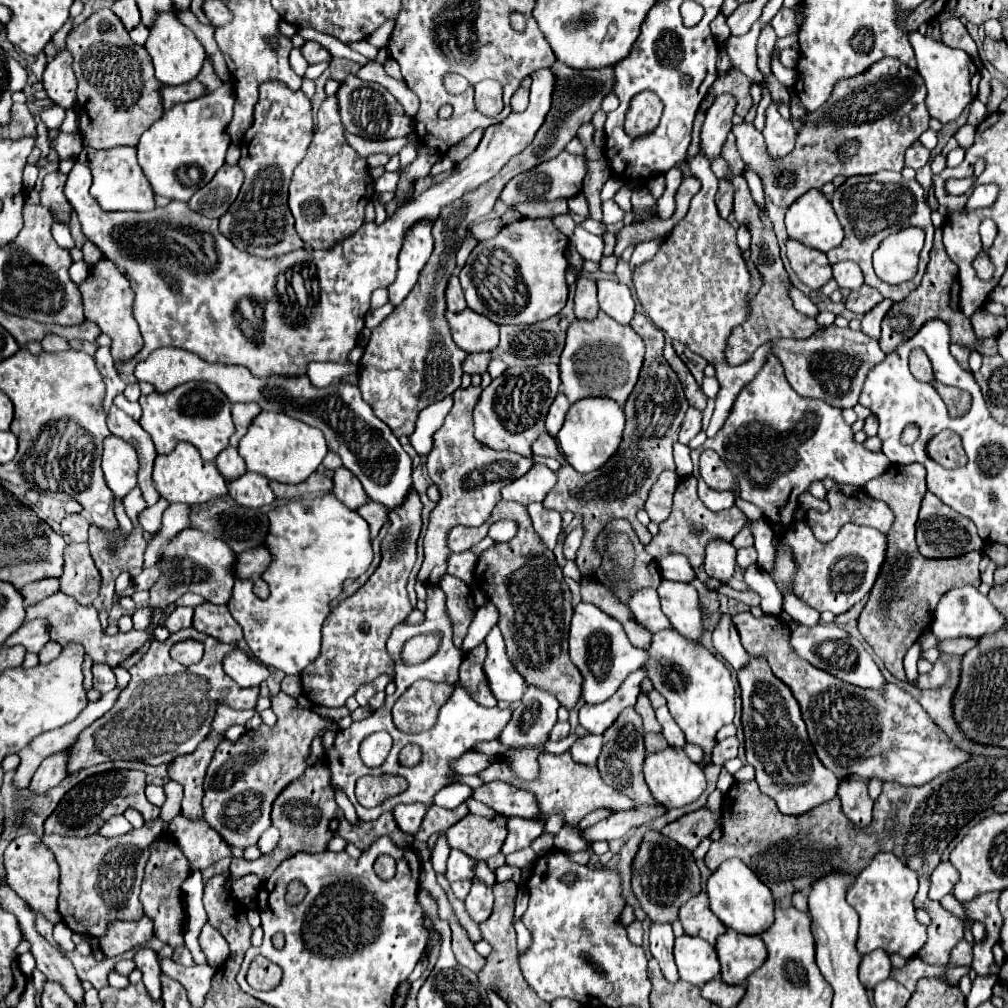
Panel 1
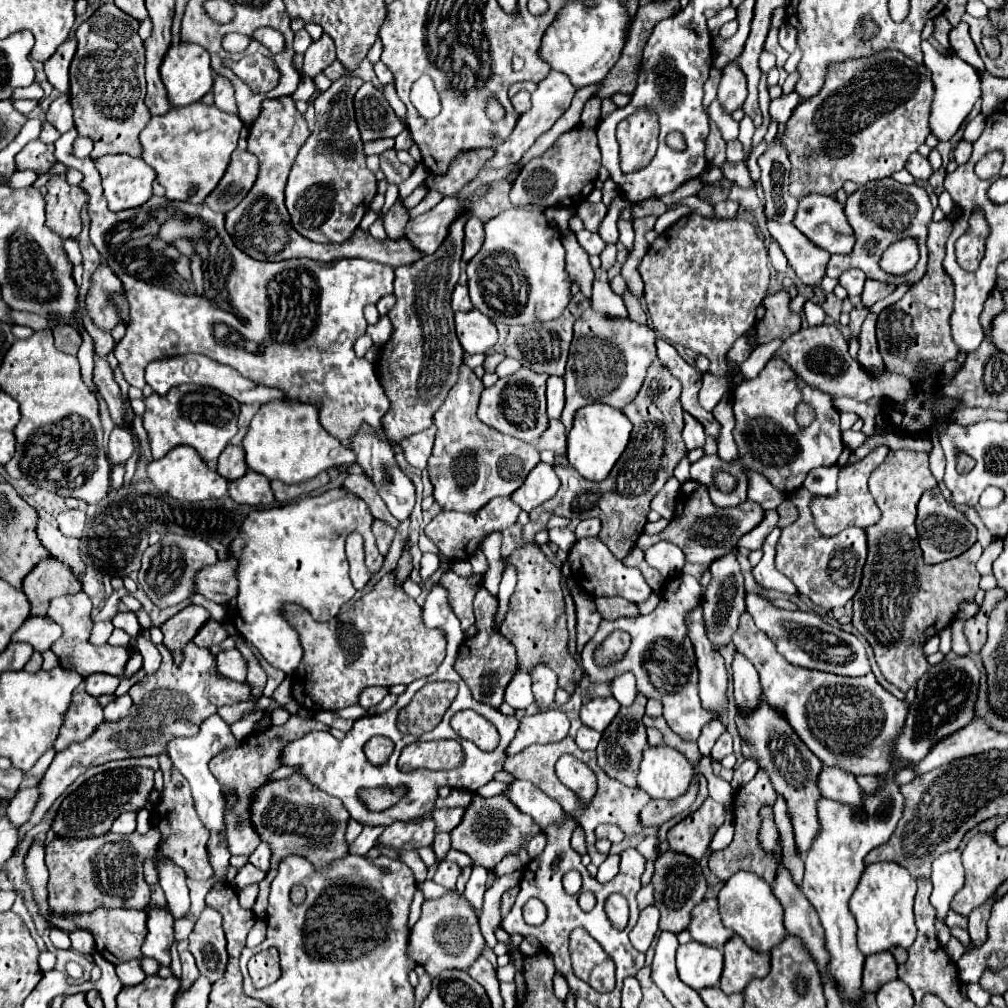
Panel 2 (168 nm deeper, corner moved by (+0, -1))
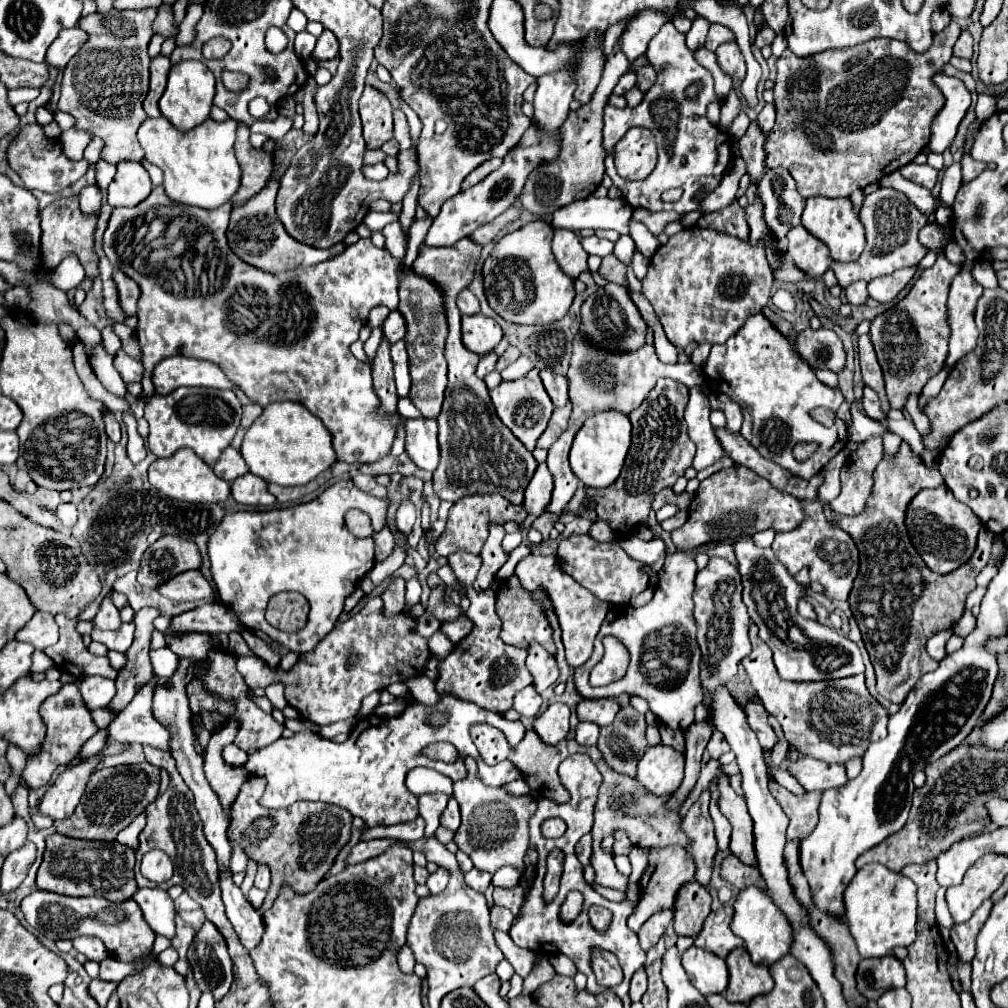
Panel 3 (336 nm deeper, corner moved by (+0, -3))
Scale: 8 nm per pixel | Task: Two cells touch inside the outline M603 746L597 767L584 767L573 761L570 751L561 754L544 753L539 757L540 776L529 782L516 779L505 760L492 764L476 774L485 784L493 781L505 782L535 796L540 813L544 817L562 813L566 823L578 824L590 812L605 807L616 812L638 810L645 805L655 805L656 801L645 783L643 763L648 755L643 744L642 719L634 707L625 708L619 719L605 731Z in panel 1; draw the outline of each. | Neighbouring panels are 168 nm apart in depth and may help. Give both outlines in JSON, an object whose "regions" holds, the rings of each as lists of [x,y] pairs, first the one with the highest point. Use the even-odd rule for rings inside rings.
{"regions":[[[[634,707],[625,708],[619,715],[619,719],[605,731],[603,736],[603,746],[601,755],[599,755],[597,768],[600,776],[608,786],[634,803],[632,809],[638,810],[645,805],[655,805],[656,801],[645,783],[643,774],[643,763],[648,755],[643,744],[644,731],[642,719],[634,710]]],[[[570,751],[561,754],[544,753],[539,757],[540,776],[538,780],[529,782],[516,779],[505,760],[492,764],[485,770],[476,774],[485,784],[493,781],[505,782],[511,786],[516,786],[535,796],[540,813],[544,817],[552,814],[562,813],[566,823],[578,824],[590,812],[597,808],[605,807],[616,812],[629,811],[634,805],[633,801],[623,794],[608,786],[600,776],[597,767],[584,767],[573,761]]]]}

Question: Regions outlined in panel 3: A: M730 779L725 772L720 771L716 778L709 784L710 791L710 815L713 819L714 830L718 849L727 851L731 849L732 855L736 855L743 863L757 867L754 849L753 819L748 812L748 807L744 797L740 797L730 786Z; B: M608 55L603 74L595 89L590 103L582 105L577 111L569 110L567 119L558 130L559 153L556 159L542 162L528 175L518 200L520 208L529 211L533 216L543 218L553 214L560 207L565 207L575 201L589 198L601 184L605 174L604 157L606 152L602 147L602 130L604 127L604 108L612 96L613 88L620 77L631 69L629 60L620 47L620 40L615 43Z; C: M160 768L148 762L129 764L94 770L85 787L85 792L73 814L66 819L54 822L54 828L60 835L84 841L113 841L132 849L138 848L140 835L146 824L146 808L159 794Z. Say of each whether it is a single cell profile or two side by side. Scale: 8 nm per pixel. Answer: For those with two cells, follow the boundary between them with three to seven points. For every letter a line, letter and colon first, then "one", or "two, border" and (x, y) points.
A: two, border (716, 778), (719, 789), (718, 806), (720, 812), (731, 825), (728, 847)
B: one
C: two, border (145, 810), (125, 826), (116, 835), (116, 839)

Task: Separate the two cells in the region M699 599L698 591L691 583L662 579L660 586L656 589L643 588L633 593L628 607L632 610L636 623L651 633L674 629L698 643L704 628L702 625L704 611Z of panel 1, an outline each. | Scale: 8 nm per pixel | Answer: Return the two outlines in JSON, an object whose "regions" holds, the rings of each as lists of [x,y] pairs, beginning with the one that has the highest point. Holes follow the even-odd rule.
{"regions":[[[[662,579],[656,592],[661,611],[671,621],[672,629],[698,643],[704,628],[704,611],[696,588],[691,583]]],[[[643,588],[631,595],[628,604],[636,623],[651,633],[672,629],[671,621],[663,614],[655,588]]]]}

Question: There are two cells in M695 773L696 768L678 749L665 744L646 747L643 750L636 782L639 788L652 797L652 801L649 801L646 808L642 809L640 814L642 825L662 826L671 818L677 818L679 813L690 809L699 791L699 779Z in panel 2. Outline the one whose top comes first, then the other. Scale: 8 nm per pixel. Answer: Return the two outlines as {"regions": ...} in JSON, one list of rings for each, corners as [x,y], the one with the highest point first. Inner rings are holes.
{"regions":[[[[665,744],[643,750],[637,786],[652,799],[670,799],[686,793],[696,768],[678,749]]],[[[696,774],[692,777],[691,784],[684,795],[673,800],[652,799],[647,803],[646,808],[642,809],[640,818],[643,826],[662,826],[671,818],[677,818],[679,813],[690,809],[693,801],[696,800],[699,791],[699,779]]]]}

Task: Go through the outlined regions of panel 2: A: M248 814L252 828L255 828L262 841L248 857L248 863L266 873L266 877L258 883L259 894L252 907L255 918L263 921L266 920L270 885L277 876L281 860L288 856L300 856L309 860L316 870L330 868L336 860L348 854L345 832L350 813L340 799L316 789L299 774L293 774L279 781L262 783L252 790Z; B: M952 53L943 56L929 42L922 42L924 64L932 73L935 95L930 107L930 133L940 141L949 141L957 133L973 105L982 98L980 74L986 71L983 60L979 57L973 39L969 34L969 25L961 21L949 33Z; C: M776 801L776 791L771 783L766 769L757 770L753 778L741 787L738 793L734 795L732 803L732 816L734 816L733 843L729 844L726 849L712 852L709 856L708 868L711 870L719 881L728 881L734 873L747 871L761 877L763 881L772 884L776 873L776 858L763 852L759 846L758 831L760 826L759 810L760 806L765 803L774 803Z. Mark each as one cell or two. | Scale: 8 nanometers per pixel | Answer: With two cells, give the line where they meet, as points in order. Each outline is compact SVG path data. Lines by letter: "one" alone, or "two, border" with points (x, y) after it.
A: two, border (262, 842), (266, 842), (271, 851), (269, 870), (266, 873)
B: two, border (952, 53), (970, 64), (979, 74)
C: one

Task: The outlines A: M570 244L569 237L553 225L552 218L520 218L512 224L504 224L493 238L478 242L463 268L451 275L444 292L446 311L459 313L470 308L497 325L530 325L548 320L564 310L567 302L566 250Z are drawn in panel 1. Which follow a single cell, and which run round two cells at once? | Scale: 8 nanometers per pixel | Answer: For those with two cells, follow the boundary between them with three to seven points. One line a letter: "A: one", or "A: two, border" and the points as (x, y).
A: two, border (457, 273), (462, 290), (467, 307)

